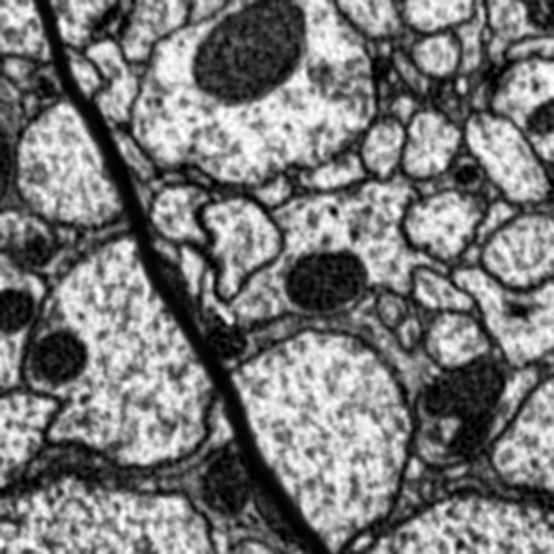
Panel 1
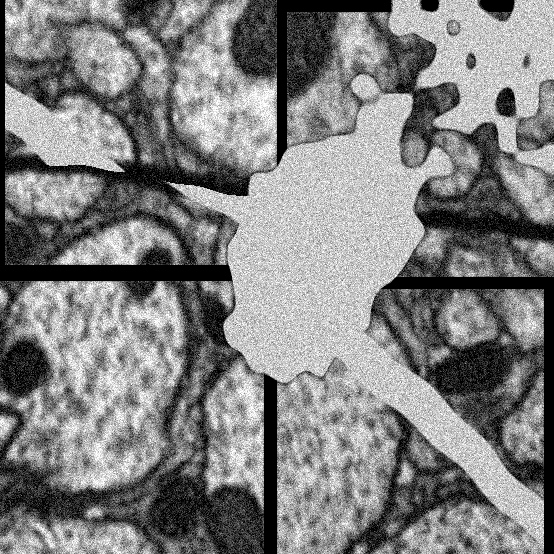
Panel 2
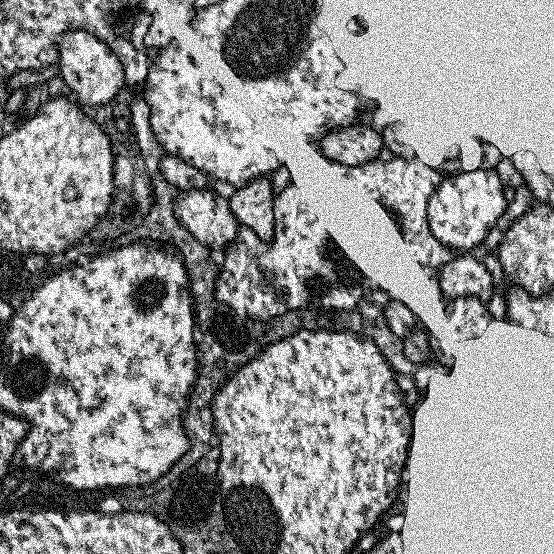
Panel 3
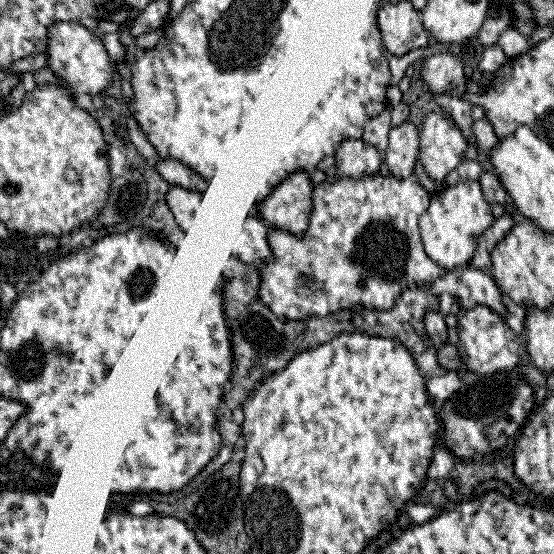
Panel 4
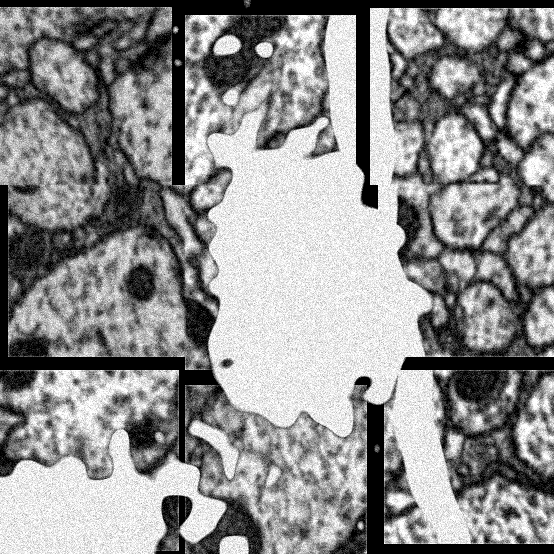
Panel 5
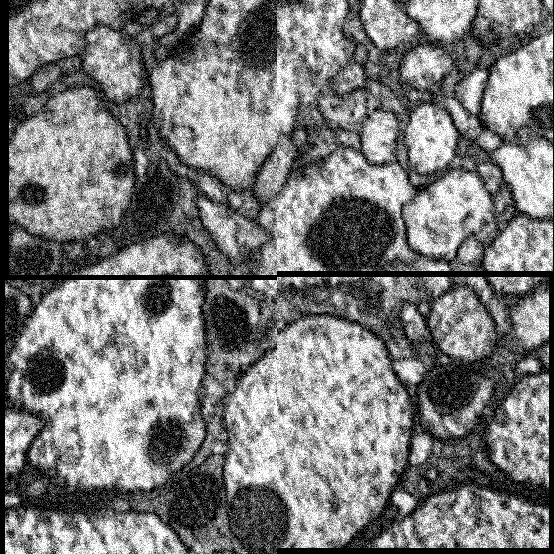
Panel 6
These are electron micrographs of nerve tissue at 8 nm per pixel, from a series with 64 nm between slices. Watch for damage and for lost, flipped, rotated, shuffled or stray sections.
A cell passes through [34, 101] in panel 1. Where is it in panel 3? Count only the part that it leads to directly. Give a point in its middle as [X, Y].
[16, 101]

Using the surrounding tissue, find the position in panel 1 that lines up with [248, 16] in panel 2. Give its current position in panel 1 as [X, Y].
[213, 39]

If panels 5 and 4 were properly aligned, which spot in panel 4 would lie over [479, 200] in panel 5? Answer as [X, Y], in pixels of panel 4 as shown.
[456, 217]

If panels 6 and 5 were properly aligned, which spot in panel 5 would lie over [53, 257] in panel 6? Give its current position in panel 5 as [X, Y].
[44, 248]

